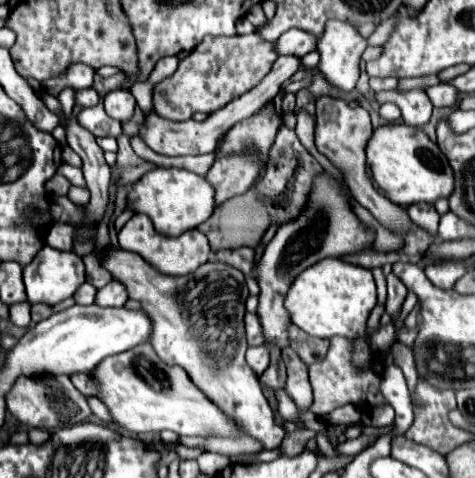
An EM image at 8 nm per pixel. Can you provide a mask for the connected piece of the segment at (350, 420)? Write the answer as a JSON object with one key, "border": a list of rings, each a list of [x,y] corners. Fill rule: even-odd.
{"border":[[[352,404],[335,409],[324,418],[324,422],[331,421],[336,424],[353,424],[361,420],[361,414]]]}

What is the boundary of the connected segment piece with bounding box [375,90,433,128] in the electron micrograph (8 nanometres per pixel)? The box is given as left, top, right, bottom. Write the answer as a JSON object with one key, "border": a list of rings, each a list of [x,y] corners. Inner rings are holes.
{"border":[[[389,90],[389,92],[377,92],[375,94],[377,104],[382,105],[388,100],[395,102],[401,108],[402,119],[407,126],[421,128],[431,118],[433,104],[423,90],[407,90],[407,92]]]}

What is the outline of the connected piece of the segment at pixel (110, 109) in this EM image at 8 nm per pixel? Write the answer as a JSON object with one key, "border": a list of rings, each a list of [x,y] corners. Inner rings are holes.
{"border":[[[115,88],[111,92],[107,92],[107,96],[103,98],[103,104],[105,104],[105,112],[119,120],[119,122],[125,122],[133,116],[133,108],[135,108],[135,98],[129,90],[121,90],[121,88]]]}

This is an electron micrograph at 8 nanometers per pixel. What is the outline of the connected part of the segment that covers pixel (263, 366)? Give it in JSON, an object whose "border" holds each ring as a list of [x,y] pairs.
{"border":[[[267,346],[249,348],[247,350],[247,362],[253,368],[253,372],[257,372],[257,376],[261,376],[269,366],[269,348]]]}

